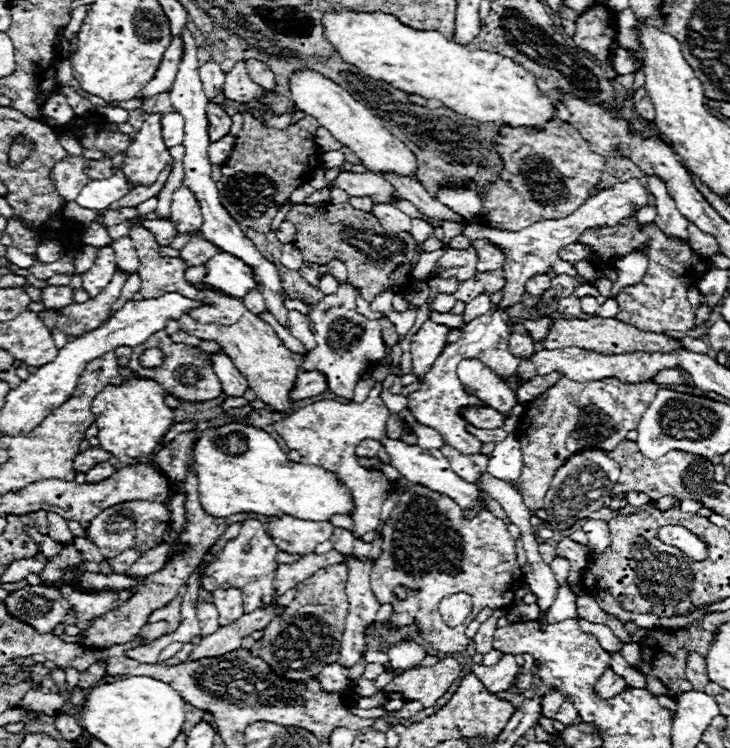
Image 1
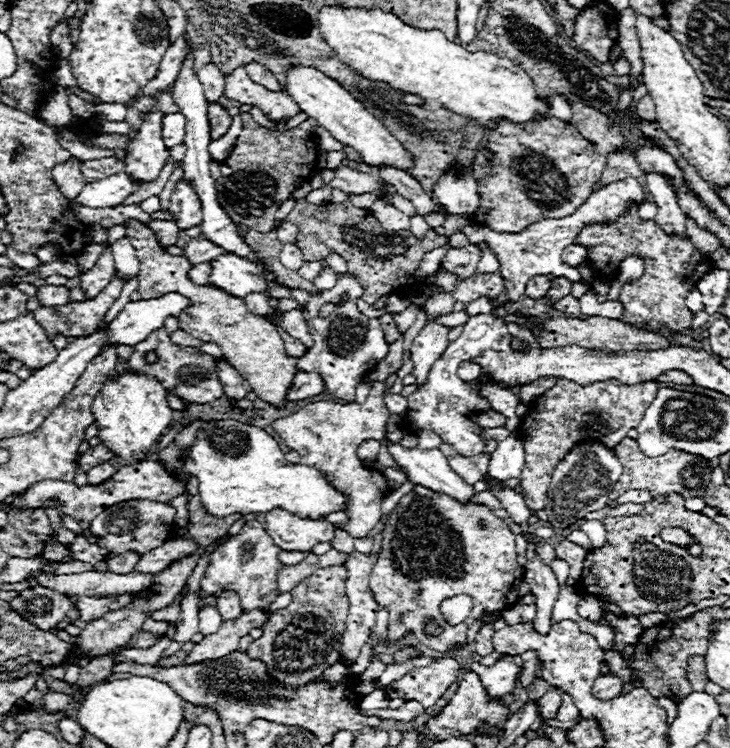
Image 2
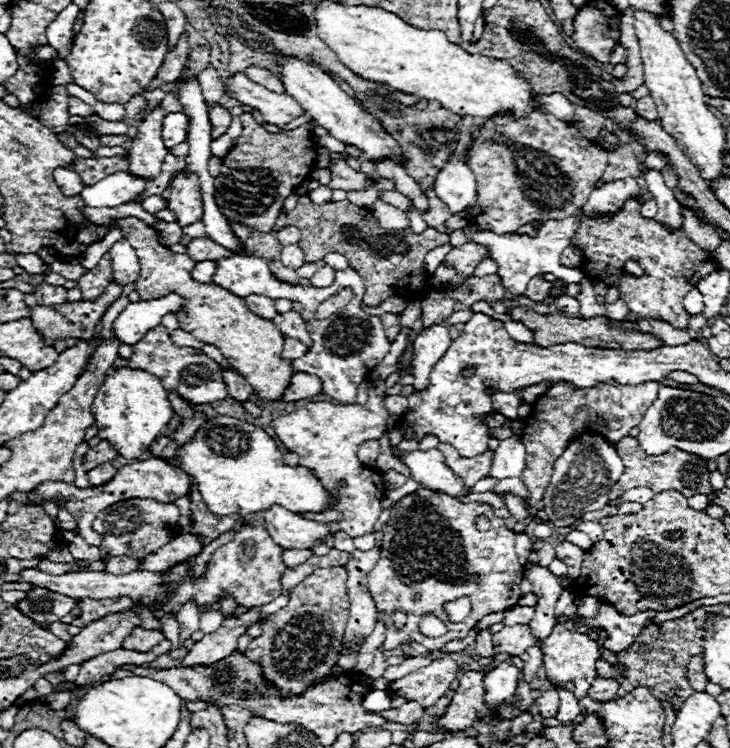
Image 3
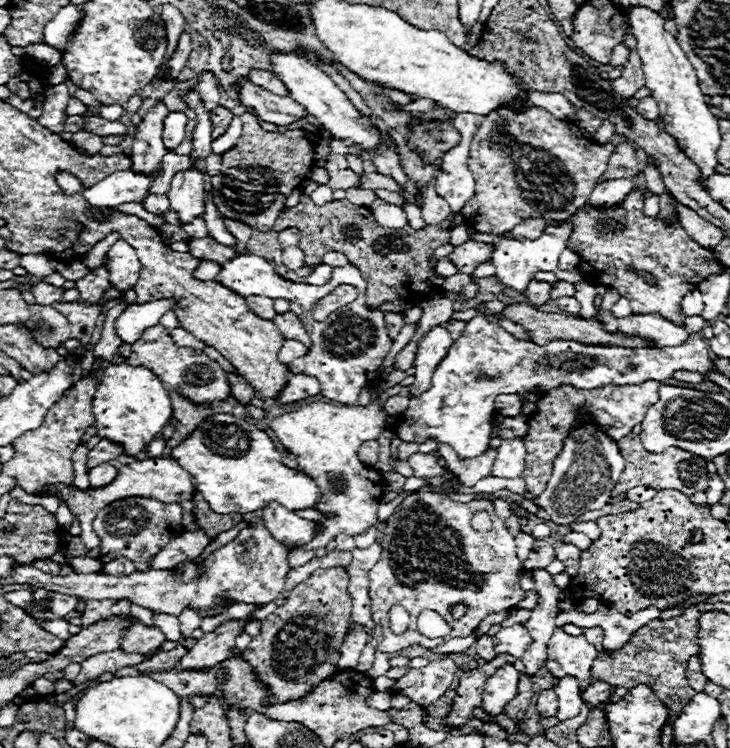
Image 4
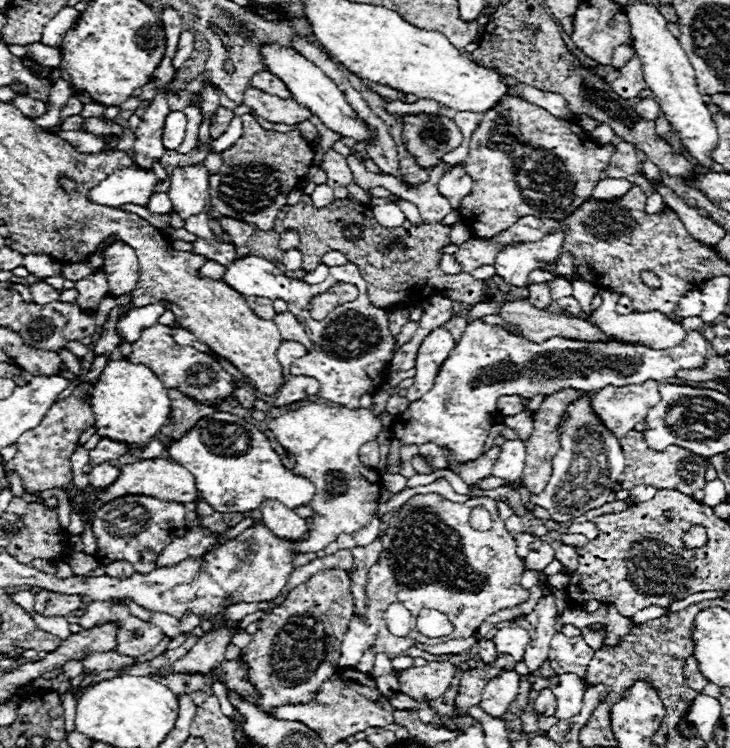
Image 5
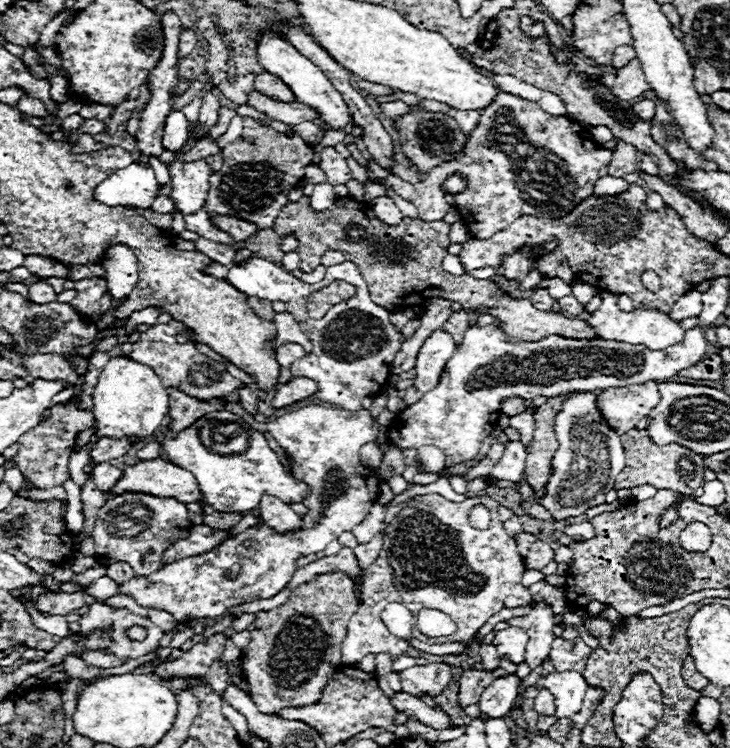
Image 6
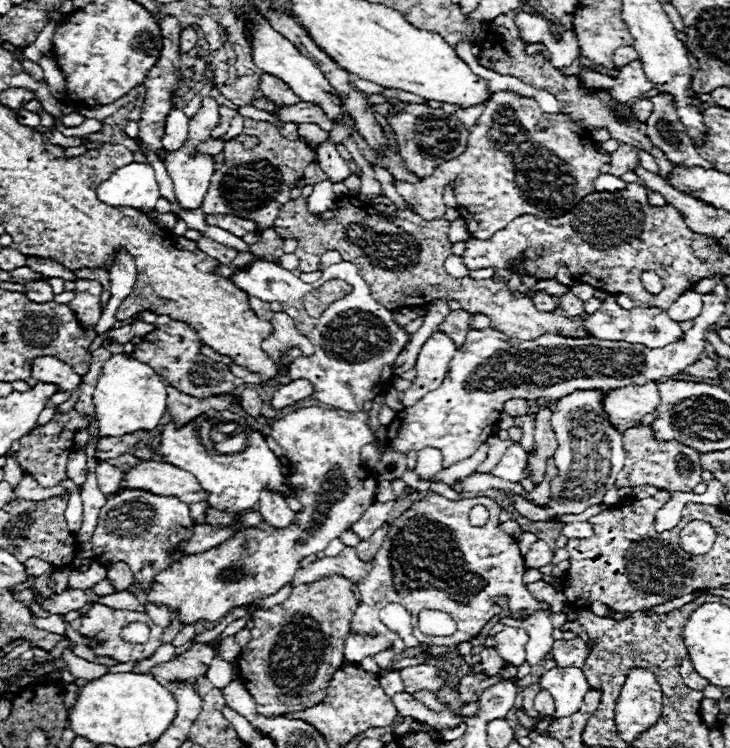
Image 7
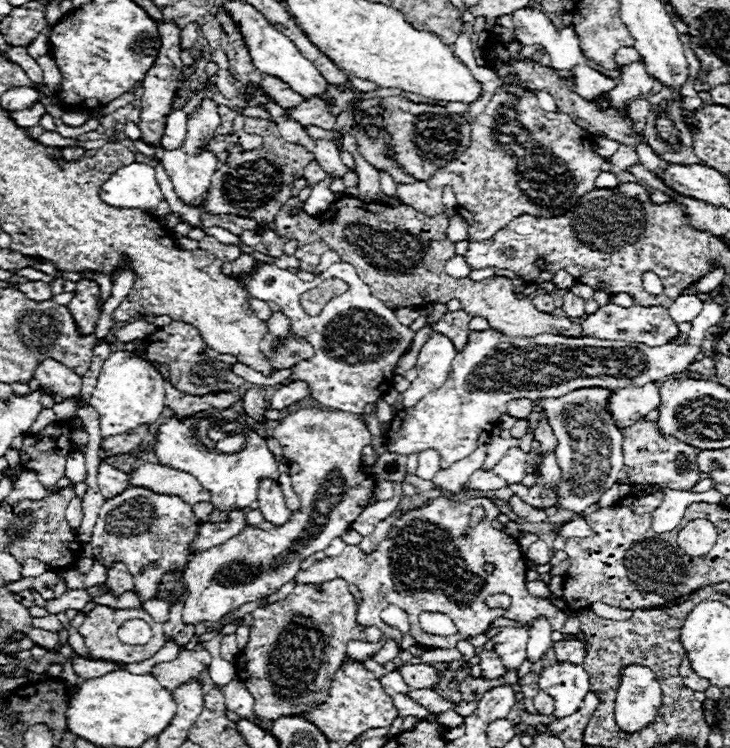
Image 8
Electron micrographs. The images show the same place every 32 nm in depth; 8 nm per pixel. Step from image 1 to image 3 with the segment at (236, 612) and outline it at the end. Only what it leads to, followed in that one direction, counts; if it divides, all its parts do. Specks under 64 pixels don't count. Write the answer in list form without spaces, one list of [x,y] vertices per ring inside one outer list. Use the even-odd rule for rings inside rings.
[[[226,594],[226,596],[222,596],[220,600],[218,600],[218,610],[226,616],[226,618],[232,618],[234,616],[234,610],[238,608],[238,602],[236,602],[236,598],[234,596],[230,596],[230,594]]]

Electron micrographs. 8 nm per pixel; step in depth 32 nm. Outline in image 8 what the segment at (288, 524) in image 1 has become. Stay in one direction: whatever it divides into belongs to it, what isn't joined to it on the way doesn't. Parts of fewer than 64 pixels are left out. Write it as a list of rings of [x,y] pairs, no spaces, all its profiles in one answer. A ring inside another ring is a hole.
[[[272,480],[262,482],[262,488],[258,490],[258,504],[264,520],[272,522],[274,526],[286,524],[292,516],[292,510],[288,510],[280,486],[276,486]]]

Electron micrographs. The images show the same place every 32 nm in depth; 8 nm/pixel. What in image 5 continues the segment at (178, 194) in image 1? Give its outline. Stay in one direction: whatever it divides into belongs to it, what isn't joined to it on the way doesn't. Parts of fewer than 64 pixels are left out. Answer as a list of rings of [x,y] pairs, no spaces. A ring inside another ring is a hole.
[[[202,164],[174,168],[168,196],[172,200],[172,210],[178,212],[182,220],[204,212],[208,202],[208,170]]]

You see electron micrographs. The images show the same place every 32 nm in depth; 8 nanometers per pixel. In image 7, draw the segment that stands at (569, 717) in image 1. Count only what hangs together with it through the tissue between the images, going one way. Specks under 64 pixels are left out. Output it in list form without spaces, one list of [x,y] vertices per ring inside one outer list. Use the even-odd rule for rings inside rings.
[[[552,668],[540,676],[540,686],[554,696],[554,718],[572,716],[580,710],[584,694],[590,690],[586,676],[580,668]]]

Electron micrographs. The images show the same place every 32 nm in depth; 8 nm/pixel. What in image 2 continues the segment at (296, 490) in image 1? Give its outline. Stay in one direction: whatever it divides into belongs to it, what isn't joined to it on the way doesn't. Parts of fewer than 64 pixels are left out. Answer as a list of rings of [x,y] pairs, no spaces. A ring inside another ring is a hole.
[[[222,420],[228,426],[236,426],[236,432],[246,436],[248,450],[238,456],[226,456],[210,444],[206,430],[198,432],[198,442],[188,450],[186,472],[196,476],[200,482],[200,500],[206,512],[214,516],[230,516],[230,514],[250,514],[250,512],[272,512],[274,508],[282,508],[294,516],[320,520],[330,512],[338,512],[346,508],[346,496],[328,484],[326,476],[320,470],[304,464],[290,464],[284,458],[278,442],[264,432],[262,428],[248,426],[236,420]]]

